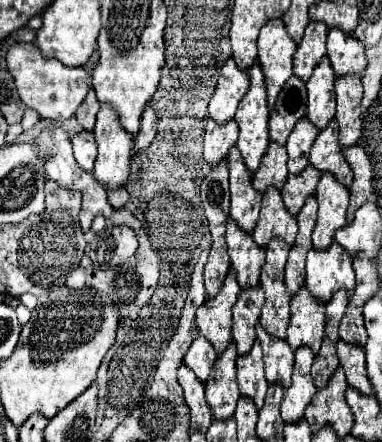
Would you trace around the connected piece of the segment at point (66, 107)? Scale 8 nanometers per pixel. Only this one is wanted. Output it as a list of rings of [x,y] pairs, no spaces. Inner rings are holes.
[[[19,42],[13,44],[7,52],[7,70],[15,78],[17,92],[27,108],[33,108],[41,114],[41,118],[53,118],[53,120],[65,120],[75,114],[75,110],[85,100],[87,92],[91,90],[89,74],[85,68],[69,68],[57,60],[43,58],[35,44],[31,42]]]

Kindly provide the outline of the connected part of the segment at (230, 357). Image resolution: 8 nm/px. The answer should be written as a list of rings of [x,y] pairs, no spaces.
[[[231,340],[225,352],[217,356],[213,364],[213,374],[209,374],[209,382],[205,384],[205,396],[215,418],[233,416],[237,398],[241,396],[235,382],[235,360],[237,348],[233,346]]]

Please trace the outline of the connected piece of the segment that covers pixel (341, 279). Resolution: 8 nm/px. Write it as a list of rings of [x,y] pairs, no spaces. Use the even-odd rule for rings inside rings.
[[[333,242],[329,250],[311,250],[307,254],[307,286],[315,298],[327,302],[339,288],[353,292],[355,272],[349,254]]]

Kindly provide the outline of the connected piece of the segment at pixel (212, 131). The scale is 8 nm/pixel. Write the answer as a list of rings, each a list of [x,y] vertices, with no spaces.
[[[209,118],[205,126],[205,140],[203,140],[205,160],[209,164],[217,164],[219,160],[223,160],[229,148],[237,142],[237,136],[239,136],[239,128],[235,120],[219,124],[219,122],[213,122],[213,118]]]

